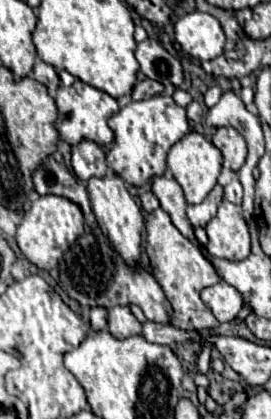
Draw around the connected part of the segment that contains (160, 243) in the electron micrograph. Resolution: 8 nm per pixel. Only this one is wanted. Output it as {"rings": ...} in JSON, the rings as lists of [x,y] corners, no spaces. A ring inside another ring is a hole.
{"rings":[[[161,208],[149,212],[149,216],[145,220],[145,228],[147,228],[147,246],[153,254],[155,280],[159,282],[159,286],[163,288],[167,300],[173,306],[171,324],[177,326],[177,328],[183,328],[183,330],[217,328],[219,326],[217,318],[213,316],[213,312],[199,298],[199,292],[205,286],[215,285],[221,280],[215,266],[201,254],[201,250],[189,238],[185,238],[173,226],[171,218]]]}

